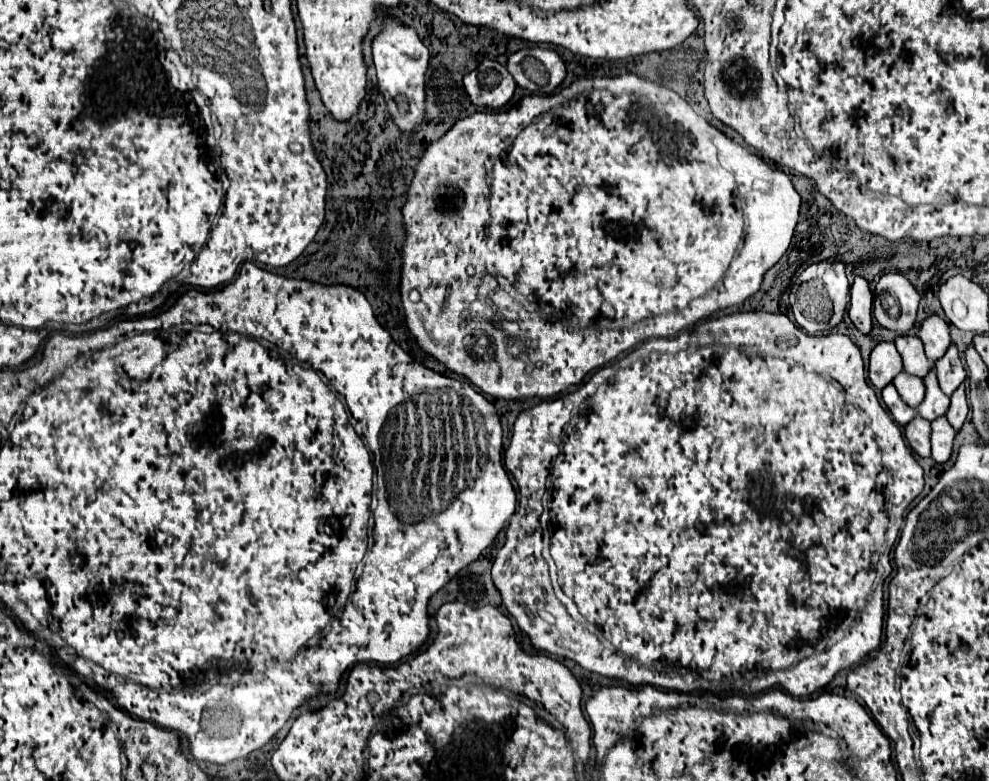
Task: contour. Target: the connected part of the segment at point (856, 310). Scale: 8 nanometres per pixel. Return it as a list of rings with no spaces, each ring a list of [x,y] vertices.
[[[855,277],[853,285],[851,285],[851,301],[849,301],[849,319],[855,323],[855,327],[861,333],[869,333],[871,331],[871,309],[873,309],[873,293],[867,285],[867,281],[863,277]]]

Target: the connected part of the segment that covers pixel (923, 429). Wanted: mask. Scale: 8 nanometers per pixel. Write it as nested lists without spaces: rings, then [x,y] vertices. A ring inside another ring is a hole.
[[[917,415],[913,421],[909,421],[907,427],[905,427],[905,437],[907,437],[909,445],[911,445],[921,457],[929,457],[929,455],[931,455],[929,435],[931,435],[929,423],[923,421],[923,417],[919,417],[919,415]]]

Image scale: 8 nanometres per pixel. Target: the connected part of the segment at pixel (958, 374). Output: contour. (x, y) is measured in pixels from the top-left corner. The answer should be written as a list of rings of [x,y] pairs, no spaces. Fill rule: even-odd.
[[[951,343],[947,353],[935,363],[935,371],[939,377],[939,385],[947,395],[951,395],[965,381],[965,367],[955,343]]]

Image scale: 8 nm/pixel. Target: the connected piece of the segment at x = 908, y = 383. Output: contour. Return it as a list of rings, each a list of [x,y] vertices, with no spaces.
[[[901,371],[895,379],[893,379],[895,389],[899,391],[901,399],[909,405],[909,407],[919,407],[919,403],[925,397],[925,387],[923,387],[923,379],[921,377],[911,377],[909,373]]]

